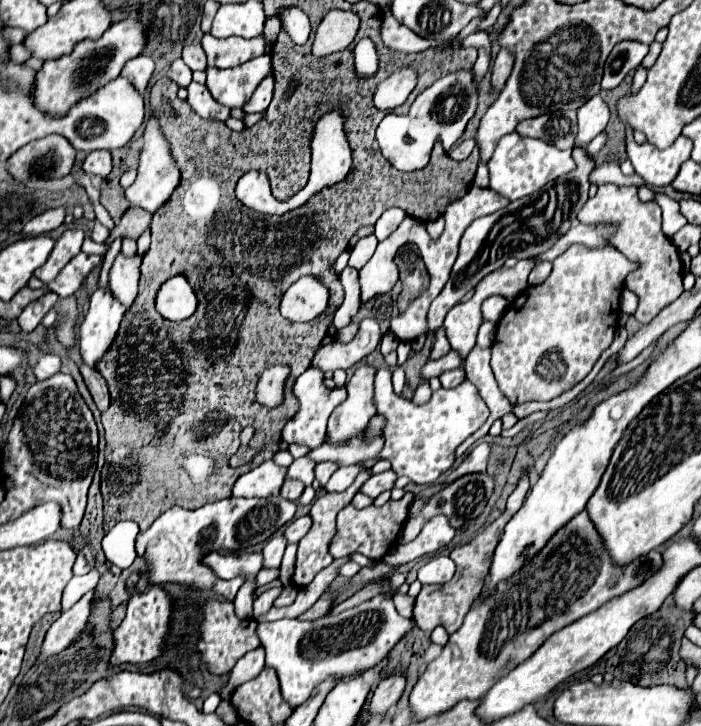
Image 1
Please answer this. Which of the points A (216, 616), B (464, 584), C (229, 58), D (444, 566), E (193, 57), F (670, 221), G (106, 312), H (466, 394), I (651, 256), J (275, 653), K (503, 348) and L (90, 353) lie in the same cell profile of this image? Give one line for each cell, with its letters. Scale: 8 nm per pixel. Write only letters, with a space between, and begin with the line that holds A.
A
B
C
D
E
F
G L
H
I
J
K

